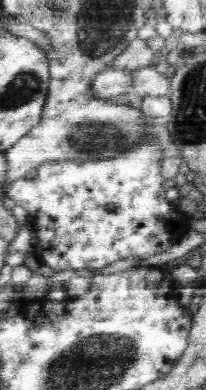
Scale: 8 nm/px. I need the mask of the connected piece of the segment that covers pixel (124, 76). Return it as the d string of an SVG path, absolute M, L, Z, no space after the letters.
M108 69L97 73L90 83L90 89L97 99L119 96L132 92L133 71Z

